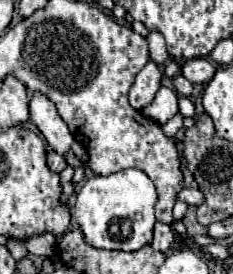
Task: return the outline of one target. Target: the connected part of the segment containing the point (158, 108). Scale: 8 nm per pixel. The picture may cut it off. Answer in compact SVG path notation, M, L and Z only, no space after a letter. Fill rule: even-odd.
M160 87L154 101L142 109L142 115L146 115L148 119L154 119L160 125L164 125L176 113L178 113L178 95L168 87Z

